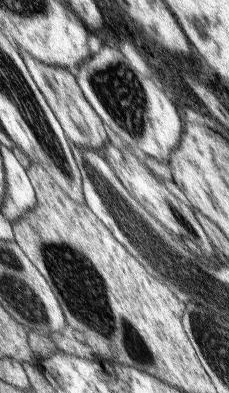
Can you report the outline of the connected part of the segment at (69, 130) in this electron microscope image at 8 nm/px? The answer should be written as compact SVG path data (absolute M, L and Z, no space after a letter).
M19 49L19 55L23 59L23 65L27 67L29 75L33 77L35 85L39 87L39 93L45 97L47 105L51 107L55 119L59 121L59 125L63 127L63 133L65 137L69 139L71 145L77 145L77 147L85 147L85 149L91 149L91 151L97 151L101 153L105 149L105 141L107 141L107 133L103 129L103 121L101 117L91 109L89 101L85 99L77 79L69 73L69 69L63 69L63 67L49 67L45 63L37 63L25 49Z

